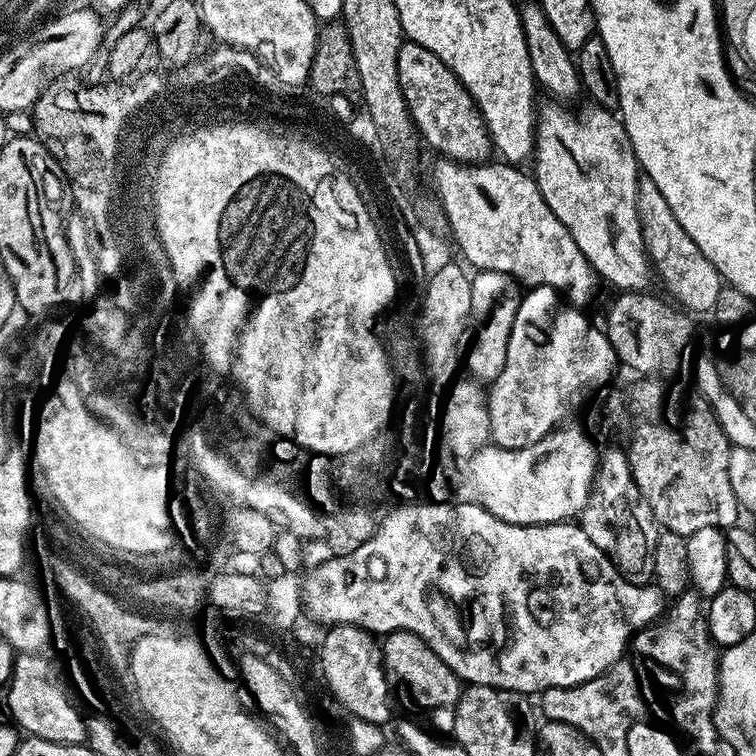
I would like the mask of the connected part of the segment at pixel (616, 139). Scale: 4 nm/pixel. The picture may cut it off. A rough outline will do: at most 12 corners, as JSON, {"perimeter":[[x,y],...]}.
{"perimeter":[[609,109],[536,117],[534,179],[601,281],[644,290],[636,163]]}

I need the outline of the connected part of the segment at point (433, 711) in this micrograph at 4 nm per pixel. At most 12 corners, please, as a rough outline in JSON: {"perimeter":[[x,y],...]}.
{"perimeter":[[387,633],[384,674],[406,707],[451,733],[460,677],[421,636]]}

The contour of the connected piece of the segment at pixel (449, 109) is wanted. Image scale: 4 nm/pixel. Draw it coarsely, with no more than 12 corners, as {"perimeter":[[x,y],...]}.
{"perimeter":[[426,46],[398,50],[416,131],[441,157],[482,164],[492,135]]}

